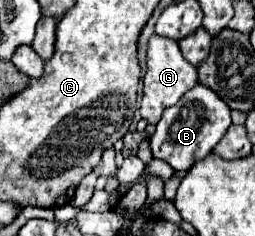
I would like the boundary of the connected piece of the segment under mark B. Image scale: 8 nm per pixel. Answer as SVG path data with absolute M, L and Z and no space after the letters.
M198 83L182 95L182 99L164 111L162 119L156 125L156 131L150 137L150 149L154 159L166 161L174 171L188 171L196 161L204 159L212 147L222 139L230 127L230 109L214 91Z

